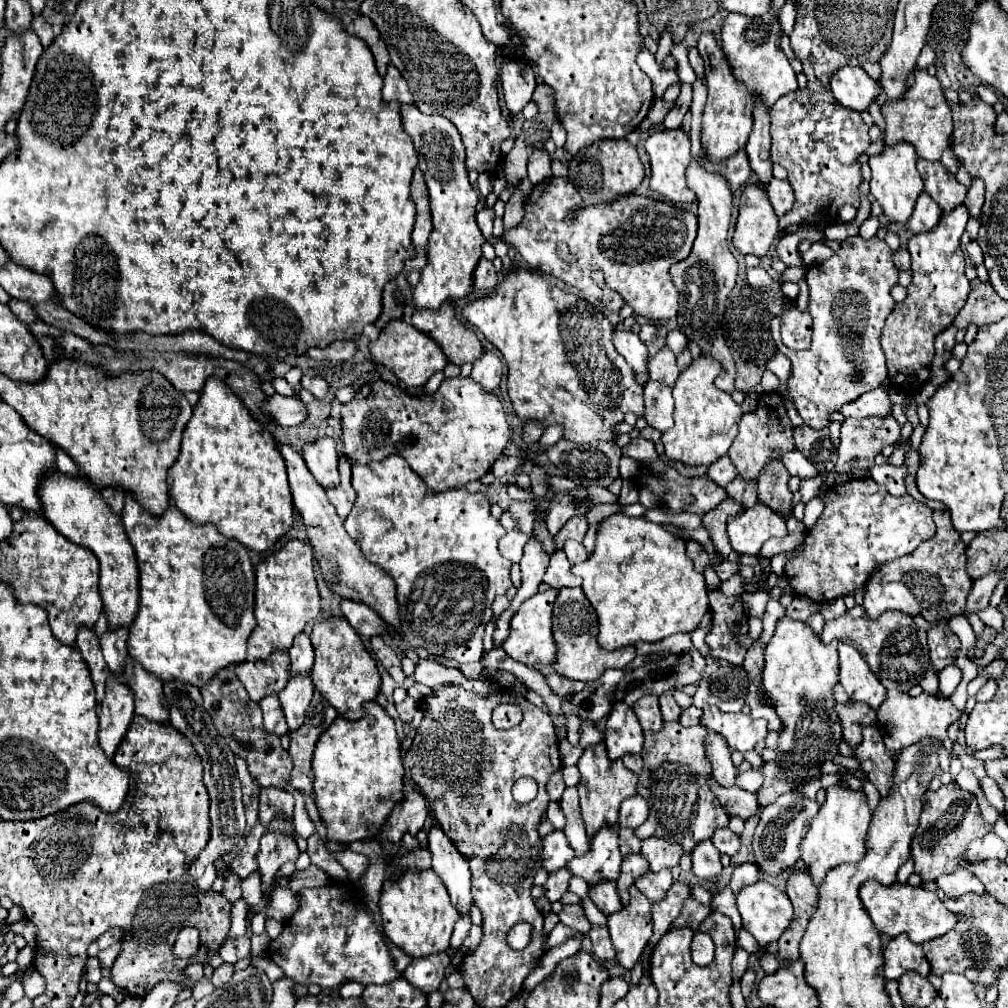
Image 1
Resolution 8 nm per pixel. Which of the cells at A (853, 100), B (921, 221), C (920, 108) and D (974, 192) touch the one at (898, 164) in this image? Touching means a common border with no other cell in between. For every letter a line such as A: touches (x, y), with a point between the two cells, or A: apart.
A: apart
B: touches (913, 207)
C: touches (906, 141)
D: apart

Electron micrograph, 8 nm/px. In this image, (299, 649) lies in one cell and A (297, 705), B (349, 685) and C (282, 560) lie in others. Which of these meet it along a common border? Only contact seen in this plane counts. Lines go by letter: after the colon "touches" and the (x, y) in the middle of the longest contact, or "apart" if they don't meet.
A: touches (300, 676)
B: touches (313, 651)
C: touches (294, 638)

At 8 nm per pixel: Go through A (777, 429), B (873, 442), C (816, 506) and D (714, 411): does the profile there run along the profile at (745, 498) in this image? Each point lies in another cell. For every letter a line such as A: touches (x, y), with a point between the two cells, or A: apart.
A: touches (747, 477)
B: apart
C: apart
D: apart

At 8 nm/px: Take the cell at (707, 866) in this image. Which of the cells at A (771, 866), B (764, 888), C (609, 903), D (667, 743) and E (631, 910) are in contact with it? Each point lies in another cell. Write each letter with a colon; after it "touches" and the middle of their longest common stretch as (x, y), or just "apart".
A: apart
B: apart
C: apart
D: touches (698, 842)
E: apart

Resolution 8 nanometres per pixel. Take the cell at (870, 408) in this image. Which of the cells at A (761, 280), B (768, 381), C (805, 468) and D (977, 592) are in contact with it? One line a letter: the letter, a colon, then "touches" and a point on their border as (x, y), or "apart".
A: apart
B: apart
C: apart
D: apart

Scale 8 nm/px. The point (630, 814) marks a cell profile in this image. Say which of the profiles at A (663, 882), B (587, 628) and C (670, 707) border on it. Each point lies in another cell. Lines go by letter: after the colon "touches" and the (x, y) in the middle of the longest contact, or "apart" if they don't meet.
A: apart
B: apart
C: apart

